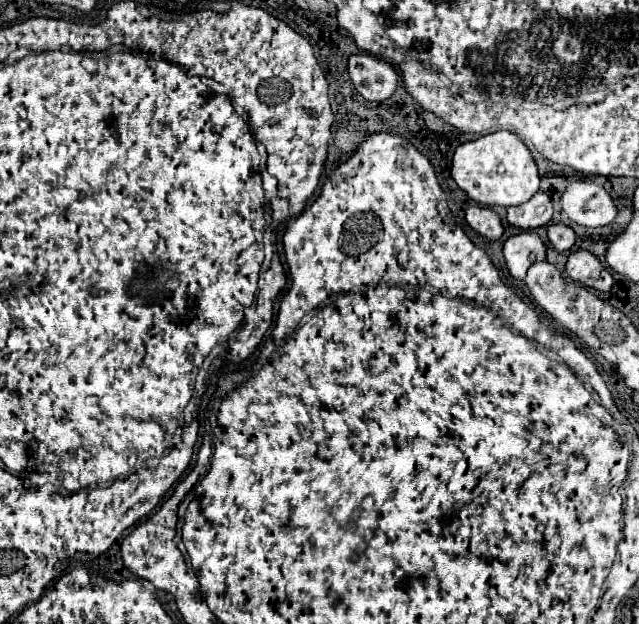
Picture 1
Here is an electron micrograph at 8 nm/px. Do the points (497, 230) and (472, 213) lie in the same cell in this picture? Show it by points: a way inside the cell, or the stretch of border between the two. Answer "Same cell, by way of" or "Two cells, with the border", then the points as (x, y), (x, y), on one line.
Same cell, by way of (496, 226)

